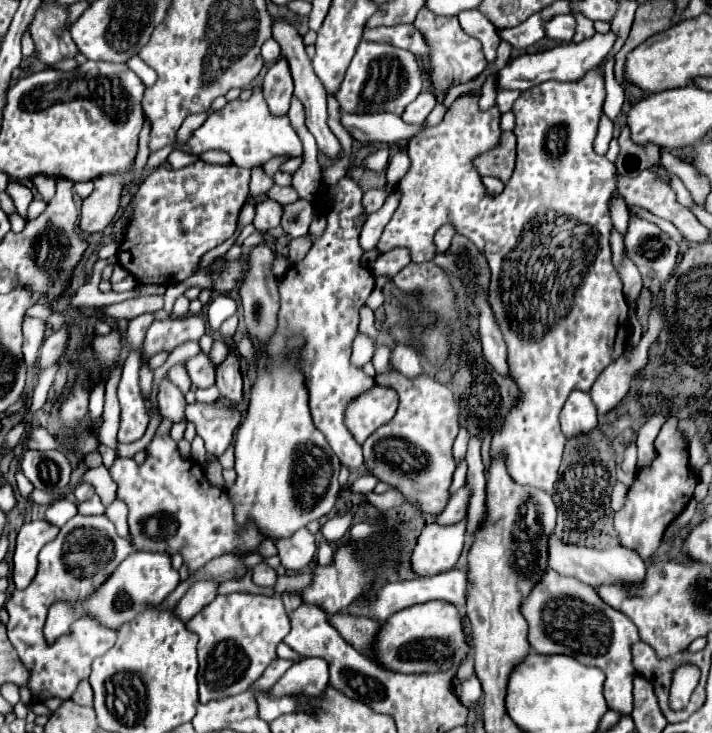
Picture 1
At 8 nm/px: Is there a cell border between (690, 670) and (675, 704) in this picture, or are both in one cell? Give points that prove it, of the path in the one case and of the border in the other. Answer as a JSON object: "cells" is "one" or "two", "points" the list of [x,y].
{"cells":"one","points":[[674,701]]}

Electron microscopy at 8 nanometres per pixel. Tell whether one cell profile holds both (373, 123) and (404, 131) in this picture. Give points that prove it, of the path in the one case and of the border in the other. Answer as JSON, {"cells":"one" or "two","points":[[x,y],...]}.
{"cells":"one","points":[[389,127]]}

